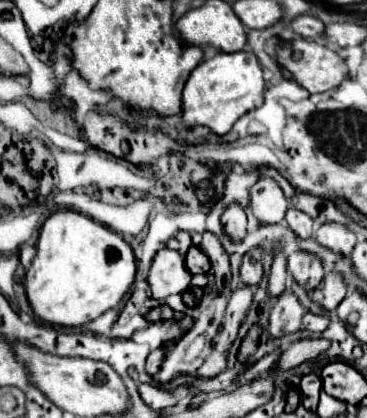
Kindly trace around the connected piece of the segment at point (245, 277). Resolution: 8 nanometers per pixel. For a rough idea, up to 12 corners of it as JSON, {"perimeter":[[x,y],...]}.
{"perimeter":[[262,251],[244,255],[240,281],[256,287],[264,277]]}

